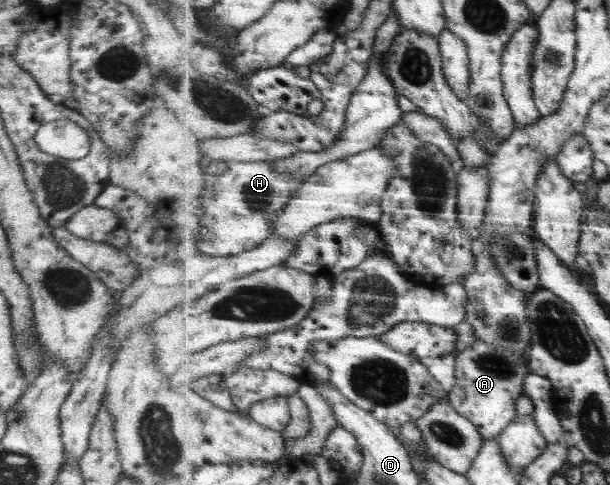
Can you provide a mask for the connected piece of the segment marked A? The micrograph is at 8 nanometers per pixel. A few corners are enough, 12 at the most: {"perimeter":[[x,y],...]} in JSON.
{"perimeter":[[478,339],[456,356],[453,407],[498,439],[520,416],[529,354]]}

